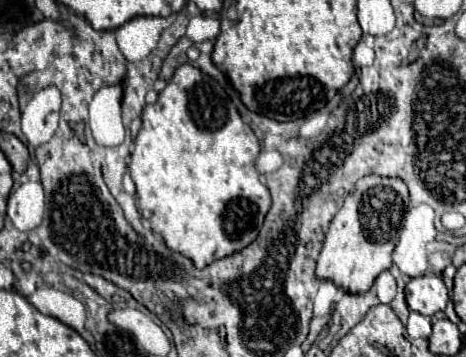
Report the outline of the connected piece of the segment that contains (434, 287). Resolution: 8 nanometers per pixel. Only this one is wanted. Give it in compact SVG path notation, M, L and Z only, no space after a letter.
M421 275L411 279L405 287L405 297L407 297L409 309L425 317L431 317L443 311L449 301L447 287L437 275Z

